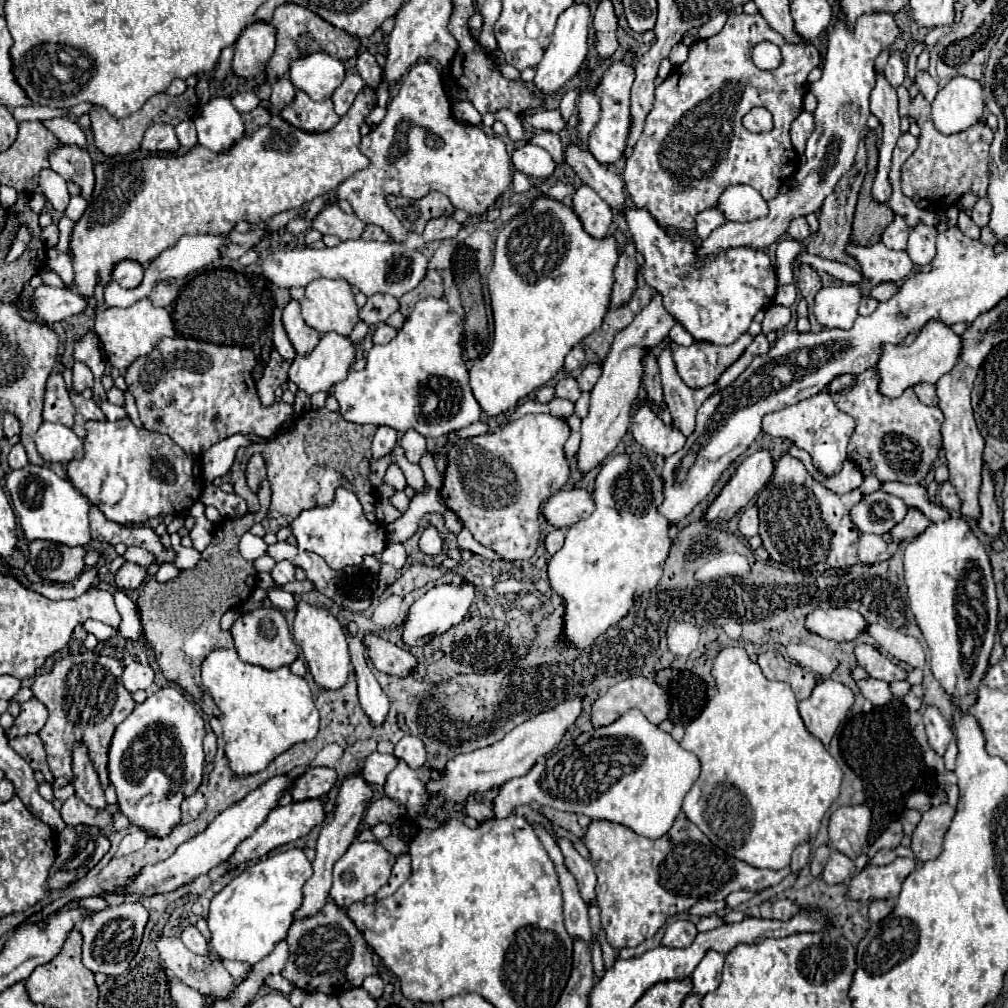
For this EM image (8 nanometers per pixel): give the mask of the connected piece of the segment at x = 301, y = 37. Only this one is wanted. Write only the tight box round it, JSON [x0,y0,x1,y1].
[256,4,360,100]

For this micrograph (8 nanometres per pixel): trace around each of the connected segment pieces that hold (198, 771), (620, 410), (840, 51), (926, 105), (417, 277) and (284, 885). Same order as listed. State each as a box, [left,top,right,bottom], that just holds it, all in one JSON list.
[[110,686,204,836],[576,294,676,474],[700,14,900,256],[898,86,992,210],[262,240,428,298],[208,848,312,964]]

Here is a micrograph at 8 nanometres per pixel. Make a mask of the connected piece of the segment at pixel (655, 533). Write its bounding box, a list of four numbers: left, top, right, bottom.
[548,452,672,648]

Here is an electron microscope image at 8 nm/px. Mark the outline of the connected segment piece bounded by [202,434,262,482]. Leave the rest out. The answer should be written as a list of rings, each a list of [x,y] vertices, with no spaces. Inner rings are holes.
[[[234,434],[230,438],[224,438],[222,442],[214,444],[210,450],[206,450],[202,454],[202,476],[206,482],[212,482],[218,476],[224,476],[232,462],[234,462],[234,454],[240,446],[252,444],[252,442],[262,442],[258,440],[258,436],[242,436],[242,434]]]

